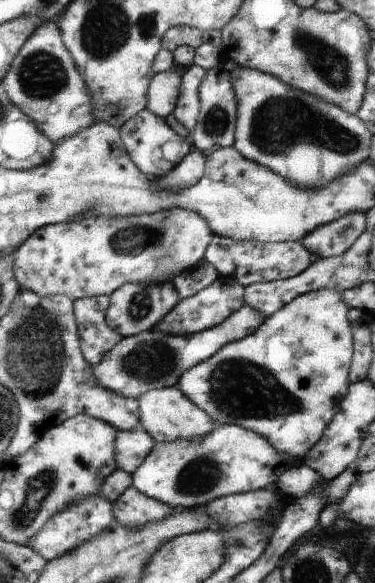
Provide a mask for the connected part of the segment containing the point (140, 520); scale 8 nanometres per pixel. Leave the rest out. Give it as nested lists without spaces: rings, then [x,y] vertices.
[[[131,485],[119,498],[113,502],[114,507],[114,516],[118,521],[126,527],[140,527],[143,525],[151,524],[152,522],[162,521],[165,517],[168,517],[171,513],[174,513],[175,510],[170,506],[167,506],[166,503],[159,502],[158,499],[151,498],[148,495],[144,495],[142,492],[139,492],[133,485]]]

